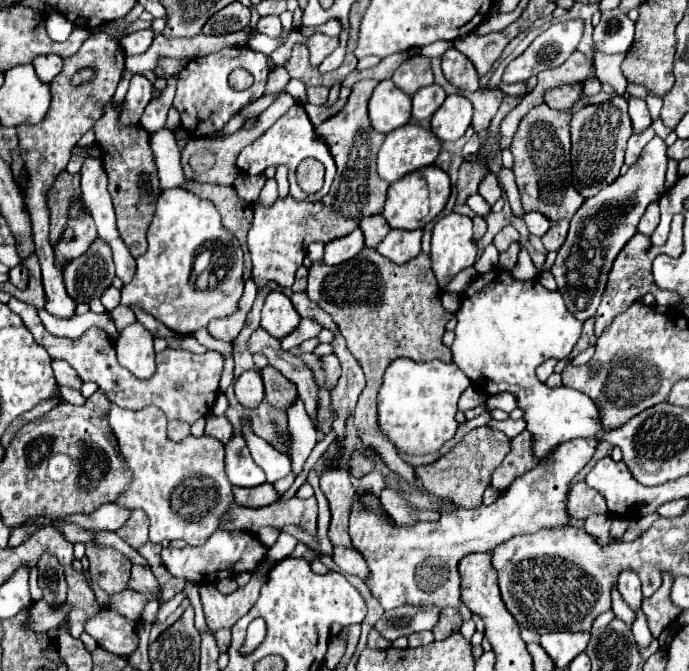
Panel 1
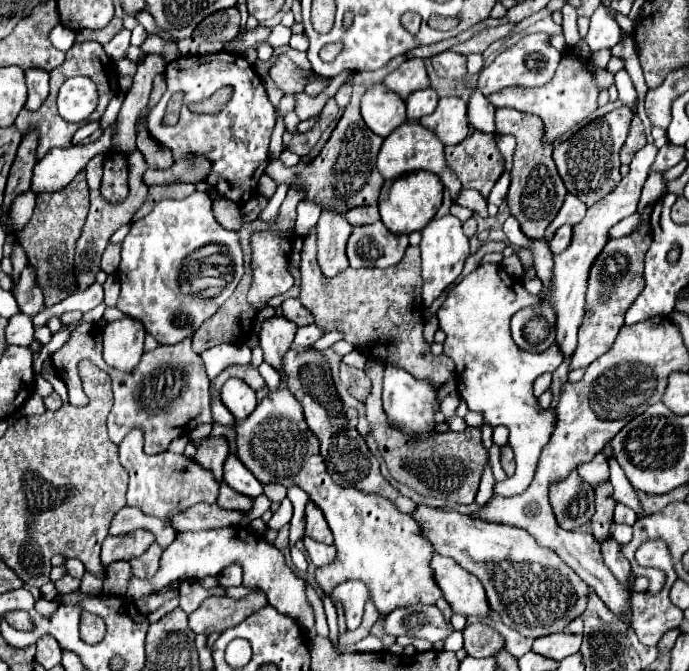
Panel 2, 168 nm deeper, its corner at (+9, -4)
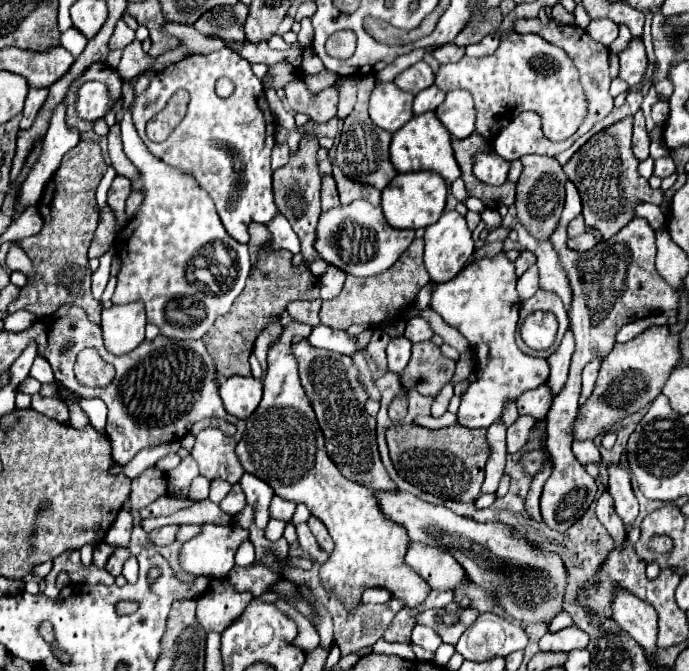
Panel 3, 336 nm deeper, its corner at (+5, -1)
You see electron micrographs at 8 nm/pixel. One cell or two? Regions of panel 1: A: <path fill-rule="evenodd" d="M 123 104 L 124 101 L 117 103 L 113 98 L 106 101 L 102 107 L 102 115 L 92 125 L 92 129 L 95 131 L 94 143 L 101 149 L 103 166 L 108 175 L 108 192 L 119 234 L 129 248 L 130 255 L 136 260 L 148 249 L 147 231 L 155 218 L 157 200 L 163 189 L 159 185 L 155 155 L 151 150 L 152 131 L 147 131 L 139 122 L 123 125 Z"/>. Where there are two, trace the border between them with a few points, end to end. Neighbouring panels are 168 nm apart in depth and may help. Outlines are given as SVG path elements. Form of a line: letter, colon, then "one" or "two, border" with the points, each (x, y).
A: one

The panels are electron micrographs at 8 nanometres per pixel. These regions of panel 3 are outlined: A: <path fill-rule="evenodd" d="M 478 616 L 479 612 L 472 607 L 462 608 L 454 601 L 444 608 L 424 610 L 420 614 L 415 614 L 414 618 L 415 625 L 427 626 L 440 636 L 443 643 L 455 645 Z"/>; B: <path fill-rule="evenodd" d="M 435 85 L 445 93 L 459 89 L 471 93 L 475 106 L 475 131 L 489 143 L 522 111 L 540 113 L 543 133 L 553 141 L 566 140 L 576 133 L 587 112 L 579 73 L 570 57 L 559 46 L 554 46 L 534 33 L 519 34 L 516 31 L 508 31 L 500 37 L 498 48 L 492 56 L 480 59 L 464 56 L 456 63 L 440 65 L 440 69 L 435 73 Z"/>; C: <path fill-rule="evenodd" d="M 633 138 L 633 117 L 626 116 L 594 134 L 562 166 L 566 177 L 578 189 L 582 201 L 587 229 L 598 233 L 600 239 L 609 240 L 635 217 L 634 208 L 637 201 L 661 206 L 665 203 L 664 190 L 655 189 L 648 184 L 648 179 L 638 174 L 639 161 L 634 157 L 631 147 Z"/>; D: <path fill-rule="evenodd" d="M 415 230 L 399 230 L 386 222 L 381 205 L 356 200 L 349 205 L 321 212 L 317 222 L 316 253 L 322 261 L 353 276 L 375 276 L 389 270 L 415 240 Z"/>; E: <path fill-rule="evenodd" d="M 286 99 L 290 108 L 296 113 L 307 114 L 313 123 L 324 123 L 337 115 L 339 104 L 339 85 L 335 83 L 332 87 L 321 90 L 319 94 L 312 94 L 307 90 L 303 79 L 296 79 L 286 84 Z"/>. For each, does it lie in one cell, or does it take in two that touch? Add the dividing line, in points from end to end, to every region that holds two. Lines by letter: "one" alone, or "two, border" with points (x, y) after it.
A: one
B: one
C: one
D: one
E: one

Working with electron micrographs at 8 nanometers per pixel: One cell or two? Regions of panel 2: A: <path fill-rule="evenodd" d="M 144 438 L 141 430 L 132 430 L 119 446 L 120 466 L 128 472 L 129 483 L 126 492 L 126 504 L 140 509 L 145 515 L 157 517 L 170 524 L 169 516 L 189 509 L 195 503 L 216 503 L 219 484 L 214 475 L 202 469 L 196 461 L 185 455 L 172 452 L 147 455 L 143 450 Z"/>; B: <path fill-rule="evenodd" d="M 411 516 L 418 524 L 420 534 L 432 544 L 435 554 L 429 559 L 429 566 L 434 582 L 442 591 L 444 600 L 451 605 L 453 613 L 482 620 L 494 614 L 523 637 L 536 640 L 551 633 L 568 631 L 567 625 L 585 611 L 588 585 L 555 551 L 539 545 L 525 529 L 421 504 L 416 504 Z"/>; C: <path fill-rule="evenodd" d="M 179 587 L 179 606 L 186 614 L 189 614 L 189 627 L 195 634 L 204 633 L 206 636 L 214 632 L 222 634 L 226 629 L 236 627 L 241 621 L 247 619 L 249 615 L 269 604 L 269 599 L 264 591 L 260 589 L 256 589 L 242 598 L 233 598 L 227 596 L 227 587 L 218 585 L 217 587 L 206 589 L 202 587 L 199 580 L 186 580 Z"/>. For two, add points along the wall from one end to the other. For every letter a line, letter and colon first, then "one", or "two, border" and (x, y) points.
A: one
B: two, border (435, 554), (438, 553), (452, 558), (477, 578), (483, 587), (484, 597), (492, 613)
C: two, border (226, 596), (208, 596), (189, 614)

